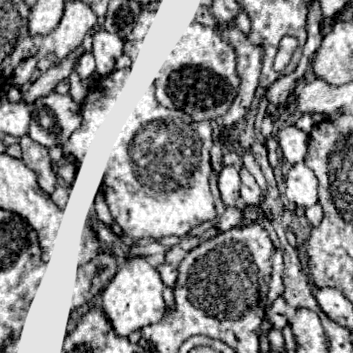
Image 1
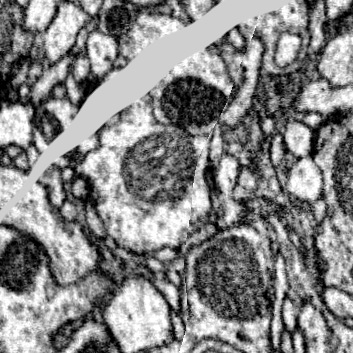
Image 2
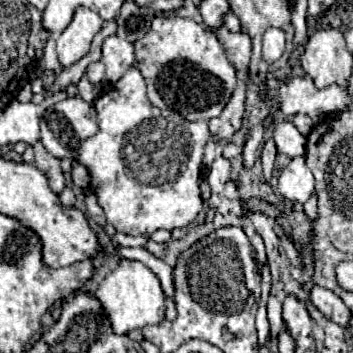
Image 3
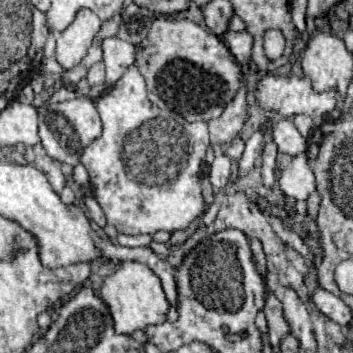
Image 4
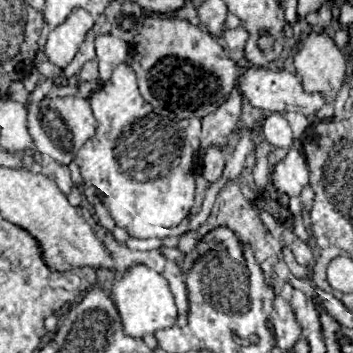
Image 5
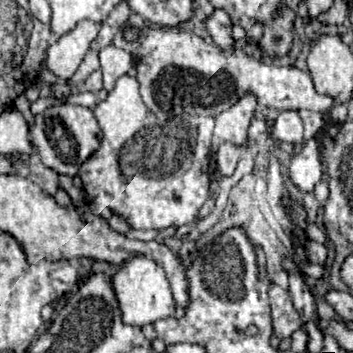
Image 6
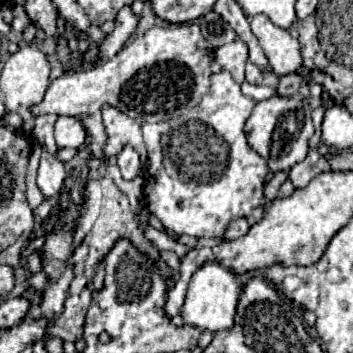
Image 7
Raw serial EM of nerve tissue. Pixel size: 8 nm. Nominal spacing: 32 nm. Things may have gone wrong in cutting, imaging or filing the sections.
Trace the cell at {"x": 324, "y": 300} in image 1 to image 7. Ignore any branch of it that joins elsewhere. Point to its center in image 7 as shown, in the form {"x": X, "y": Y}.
{"x": 7, "y": 314}

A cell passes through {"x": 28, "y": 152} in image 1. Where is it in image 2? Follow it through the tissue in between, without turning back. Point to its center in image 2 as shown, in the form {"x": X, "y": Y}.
{"x": 49, "y": 175}

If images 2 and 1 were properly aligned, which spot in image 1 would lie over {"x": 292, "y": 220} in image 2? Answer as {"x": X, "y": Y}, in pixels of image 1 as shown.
{"x": 291, "y": 224}

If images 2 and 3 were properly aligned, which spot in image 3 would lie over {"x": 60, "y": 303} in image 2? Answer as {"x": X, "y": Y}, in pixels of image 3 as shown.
{"x": 53, "y": 283}

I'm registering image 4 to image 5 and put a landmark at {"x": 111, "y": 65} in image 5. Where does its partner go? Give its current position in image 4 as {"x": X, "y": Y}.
{"x": 119, "y": 69}

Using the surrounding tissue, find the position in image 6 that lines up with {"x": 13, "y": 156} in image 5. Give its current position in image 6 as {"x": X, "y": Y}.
{"x": 0, "y": 158}

